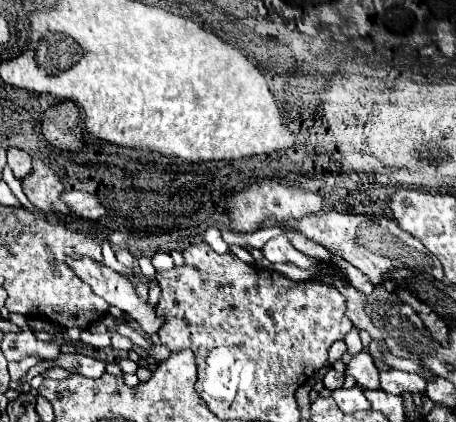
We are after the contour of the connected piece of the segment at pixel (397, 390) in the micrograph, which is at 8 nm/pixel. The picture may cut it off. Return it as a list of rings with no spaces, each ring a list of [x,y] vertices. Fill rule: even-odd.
[[[384,370],[380,372],[380,388],[390,394],[414,394],[416,406],[420,406],[420,398],[426,390],[426,380],[418,374],[408,374],[400,370]]]

